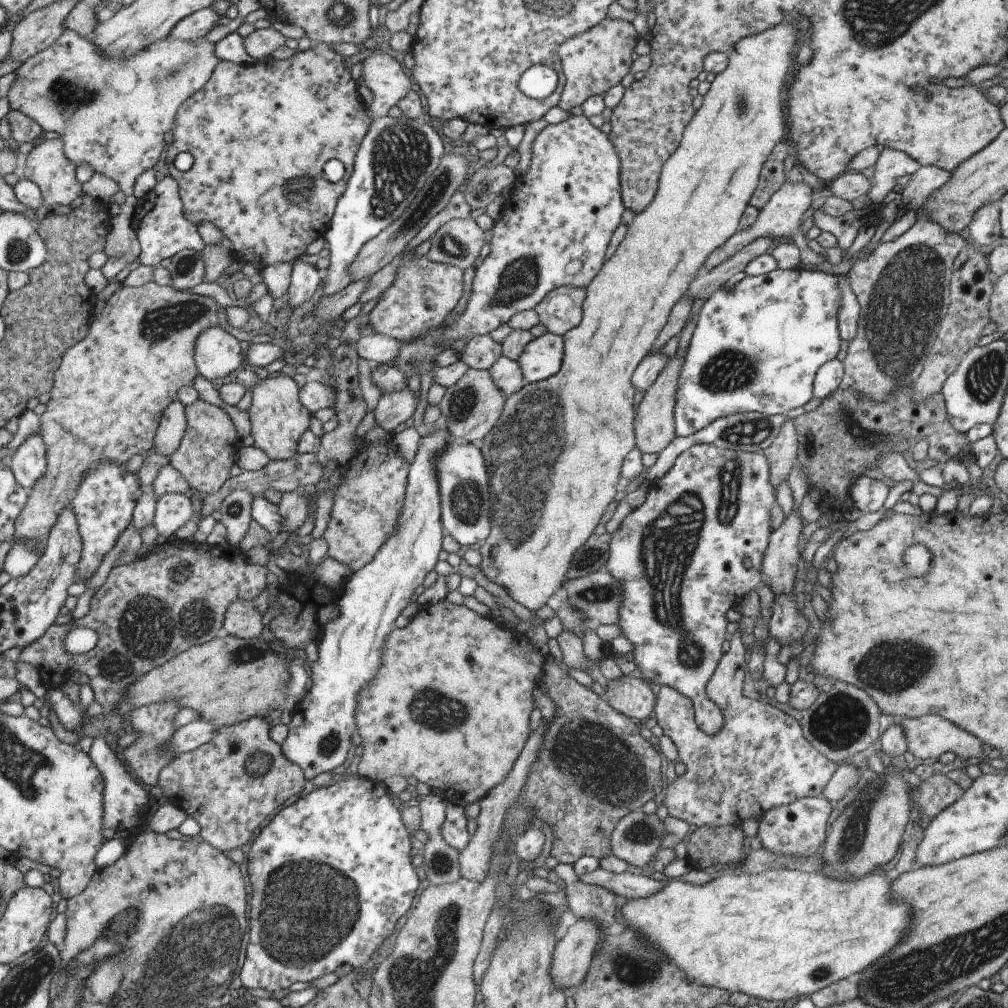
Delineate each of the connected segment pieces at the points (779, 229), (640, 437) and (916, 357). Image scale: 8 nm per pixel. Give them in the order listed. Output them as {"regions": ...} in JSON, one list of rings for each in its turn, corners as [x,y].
{"regions":[[[[803,176],[804,178],[801,182],[793,183],[785,180],[783,184],[777,188],[776,192],[771,194],[771,198],[767,200],[767,203],[759,210],[759,214],[757,214],[757,218],[745,229],[739,229],[731,238],[727,238],[721,246],[719,246],[716,250],[713,250],[709,256],[707,256],[707,260],[702,265],[701,270],[707,271],[711,270],[711,268],[715,268],[717,264],[721,264],[723,260],[727,260],[729,256],[733,256],[735,252],[742,250],[745,246],[748,246],[753,240],[757,240],[757,238],[763,238],[763,236],[771,236],[774,241],[779,238],[789,239],[791,244],[795,244],[797,249],[799,250],[799,258],[801,264],[812,264],[818,265],[824,261],[827,261],[828,258],[822,257],[817,253],[814,253],[807,246],[807,238],[803,235],[801,231],[801,223],[800,219],[802,218],[802,214],[810,208],[810,196],[816,190],[819,182],[808,176]]],[[[685,354],[680,358],[667,358],[667,364],[665,368],[659,372],[657,379],[653,382],[652,386],[647,388],[639,408],[634,412],[633,418],[633,435],[634,444],[637,446],[637,450],[642,454],[658,454],[672,442],[675,437],[673,428],[673,406],[675,405],[675,390],[677,390],[677,378],[679,378],[679,372],[683,368],[683,362],[685,362]]],[[[915,210],[913,226],[901,236],[879,244],[865,259],[848,259],[851,261],[848,280],[859,306],[859,317],[856,334],[849,340],[842,361],[842,382],[835,390],[851,390],[873,402],[883,402],[897,388],[912,386],[923,370],[924,360],[938,330],[938,320],[945,315],[948,307],[948,284],[953,260],[965,248],[965,240],[959,234],[943,232],[943,228],[927,218],[927,214]]]]}

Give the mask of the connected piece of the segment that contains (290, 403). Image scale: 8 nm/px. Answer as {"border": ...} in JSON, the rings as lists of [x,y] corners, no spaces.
{"border":[[[261,374],[260,377],[262,379],[251,388],[250,403],[246,412],[254,446],[260,452],[265,452],[270,460],[291,458],[296,454],[297,438],[308,430],[310,413],[303,410],[303,406],[299,404],[297,384],[292,378],[284,375],[266,378],[265,374]]]}

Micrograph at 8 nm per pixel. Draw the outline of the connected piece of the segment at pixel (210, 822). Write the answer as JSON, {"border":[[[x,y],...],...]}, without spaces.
{"border":[[[255,716],[224,725],[215,730],[209,742],[178,755],[159,770],[157,788],[173,806],[197,822],[199,837],[221,852],[249,842],[303,788],[301,768],[283,758],[280,745],[269,738],[267,721]]]}

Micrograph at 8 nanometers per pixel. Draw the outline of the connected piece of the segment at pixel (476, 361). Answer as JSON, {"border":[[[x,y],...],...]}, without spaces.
{"border":[[[476,335],[469,339],[462,349],[457,352],[457,360],[463,362],[469,369],[488,370],[502,356],[499,342],[491,336]]]}

